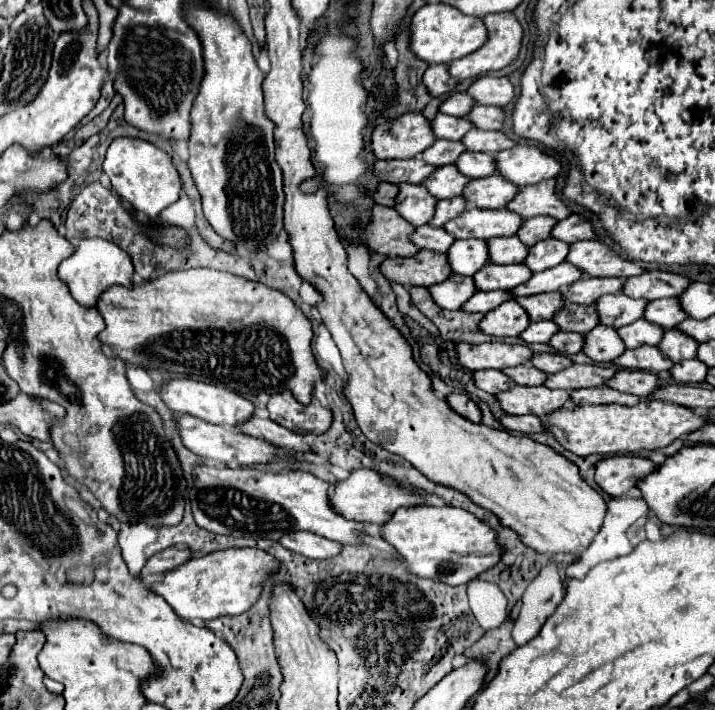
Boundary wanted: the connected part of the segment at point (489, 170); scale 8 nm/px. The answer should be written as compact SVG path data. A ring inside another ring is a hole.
M464 152L464 156L456 160L456 168L460 170L462 176L468 176L468 178L484 178L494 174L492 156L482 152Z

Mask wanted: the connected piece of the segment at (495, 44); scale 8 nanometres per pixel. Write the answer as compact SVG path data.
M512 12L488 14L488 16L484 16L484 26L488 30L486 44L482 48L478 48L476 52L464 56L462 60L452 60L452 64L448 64L448 72L450 72L452 78L456 78L456 80L476 78L476 76L486 74L490 70L500 70L500 68L508 66L510 62L514 62L518 58L520 44L522 44L522 26L518 24L518 20Z

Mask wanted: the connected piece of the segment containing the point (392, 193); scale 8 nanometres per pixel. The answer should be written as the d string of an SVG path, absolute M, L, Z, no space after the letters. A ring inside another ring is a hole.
M380 182L380 184L378 184L378 188L376 188L376 192L372 194L374 204L392 206L392 204L394 204L394 198L396 198L396 190L398 190L398 186L388 184L388 182Z

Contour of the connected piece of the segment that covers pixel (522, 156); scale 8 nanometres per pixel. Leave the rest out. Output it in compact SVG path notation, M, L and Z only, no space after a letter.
M514 146L500 150L494 156L494 166L500 176L520 186L556 178L560 172L560 162L536 146Z

